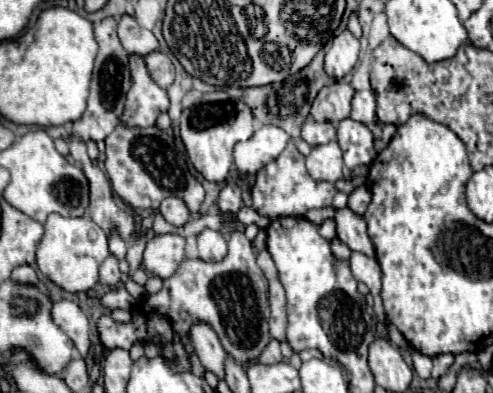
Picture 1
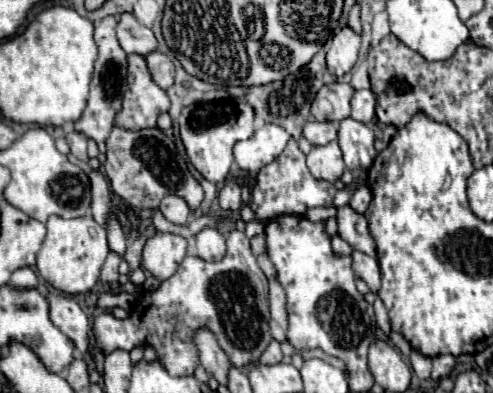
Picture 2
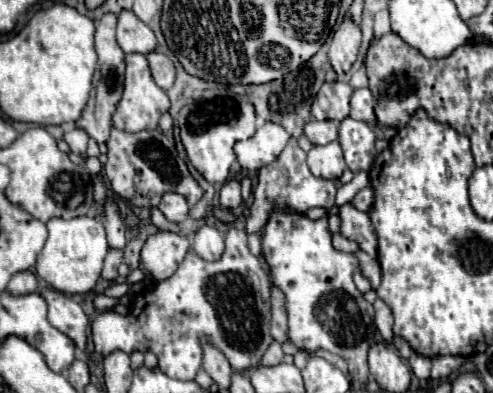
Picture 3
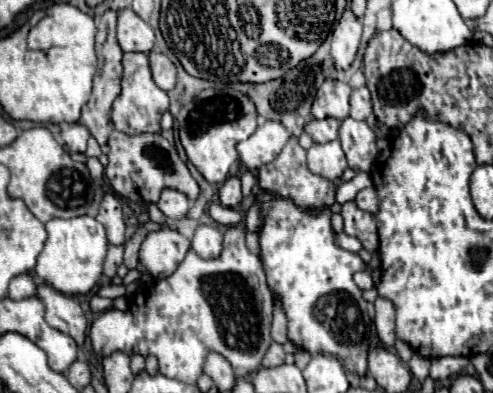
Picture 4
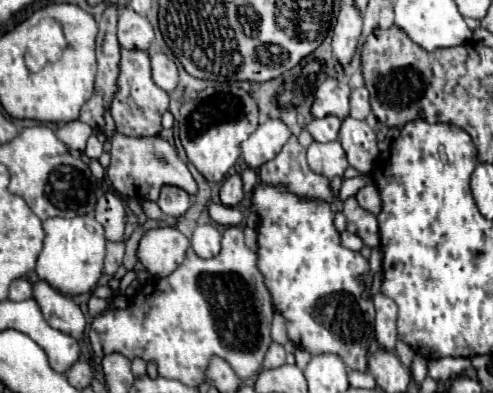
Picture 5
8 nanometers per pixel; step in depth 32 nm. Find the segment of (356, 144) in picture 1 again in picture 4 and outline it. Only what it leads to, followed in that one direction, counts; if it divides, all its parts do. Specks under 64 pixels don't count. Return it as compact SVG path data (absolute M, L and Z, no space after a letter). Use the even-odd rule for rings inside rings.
M346 118L340 124L340 144L352 170L370 172L378 156L378 148L376 148L376 134L366 122Z

